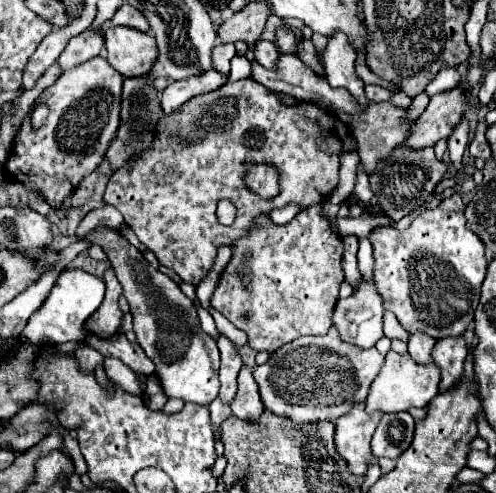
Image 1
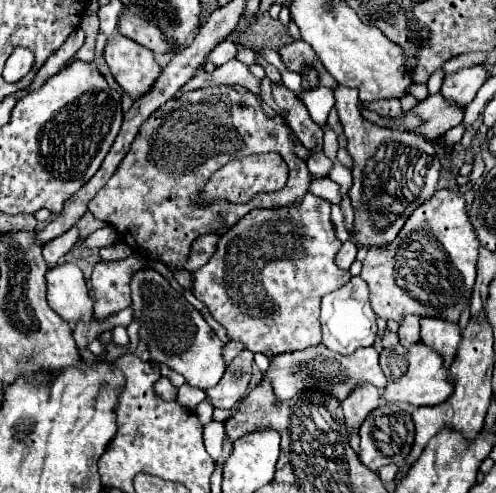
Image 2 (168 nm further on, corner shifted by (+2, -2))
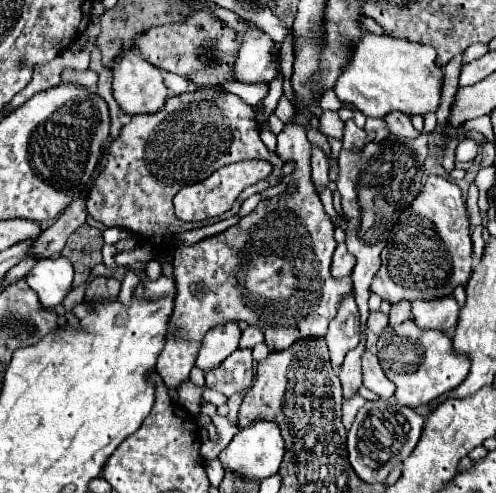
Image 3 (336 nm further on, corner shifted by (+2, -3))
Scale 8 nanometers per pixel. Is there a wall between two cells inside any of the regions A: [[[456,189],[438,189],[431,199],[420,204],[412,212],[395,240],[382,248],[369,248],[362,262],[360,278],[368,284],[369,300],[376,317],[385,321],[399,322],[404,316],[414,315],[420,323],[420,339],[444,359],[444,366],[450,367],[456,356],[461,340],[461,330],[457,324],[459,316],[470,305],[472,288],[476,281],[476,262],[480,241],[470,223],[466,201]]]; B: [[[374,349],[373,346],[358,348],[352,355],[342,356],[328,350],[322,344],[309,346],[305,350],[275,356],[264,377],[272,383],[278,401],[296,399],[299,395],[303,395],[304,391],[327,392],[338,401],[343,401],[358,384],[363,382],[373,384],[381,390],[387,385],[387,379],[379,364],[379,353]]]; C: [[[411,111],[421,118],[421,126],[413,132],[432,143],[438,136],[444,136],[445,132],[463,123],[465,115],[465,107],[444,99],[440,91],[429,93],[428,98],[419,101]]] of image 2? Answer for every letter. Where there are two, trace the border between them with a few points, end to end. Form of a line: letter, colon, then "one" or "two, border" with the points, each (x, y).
A: two, border (419, 319), (423, 316), (431, 316), (456, 323)
B: one
C: one

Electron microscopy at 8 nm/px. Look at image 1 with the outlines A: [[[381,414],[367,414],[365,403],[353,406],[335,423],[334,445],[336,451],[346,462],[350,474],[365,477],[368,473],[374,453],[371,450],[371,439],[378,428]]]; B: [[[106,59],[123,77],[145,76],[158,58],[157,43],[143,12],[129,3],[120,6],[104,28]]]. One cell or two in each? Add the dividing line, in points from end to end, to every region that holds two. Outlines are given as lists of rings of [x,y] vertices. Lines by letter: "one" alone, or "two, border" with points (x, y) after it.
A: one
B: two, border (108, 26), (127, 25), (143, 32), (149, 31)

